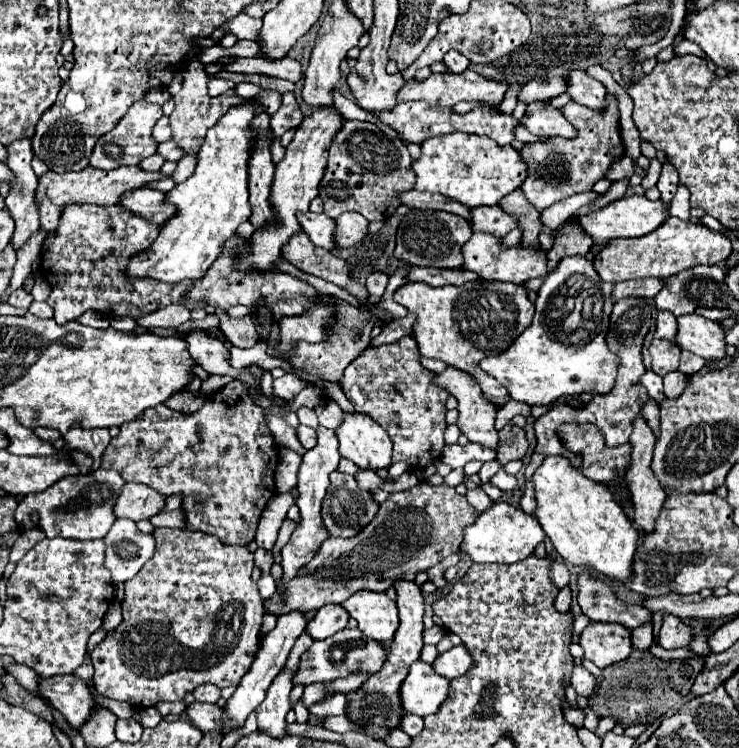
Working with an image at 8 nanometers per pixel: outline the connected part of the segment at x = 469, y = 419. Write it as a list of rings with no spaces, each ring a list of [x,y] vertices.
[[[445,369],[443,373],[439,373],[437,383],[441,387],[445,387],[453,397],[457,397],[459,401],[459,429],[461,433],[471,441],[471,443],[479,443],[487,449],[497,451],[499,449],[499,433],[495,429],[495,417],[497,417],[497,405],[493,401],[489,401],[483,391],[479,389],[477,379],[473,379],[469,373],[463,373],[459,369]]]

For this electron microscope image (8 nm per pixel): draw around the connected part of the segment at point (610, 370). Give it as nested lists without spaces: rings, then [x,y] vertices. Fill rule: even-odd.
[[[565,257],[555,273],[545,277],[545,283],[539,289],[535,301],[533,323],[513,341],[513,345],[503,351],[503,355],[485,357],[483,370],[495,377],[515,401],[529,405],[549,405],[559,397],[579,395],[583,401],[589,401],[597,393],[607,393],[617,377],[617,357],[607,349],[605,335],[609,329],[609,317],[613,309],[611,299],[613,283],[603,283],[595,267],[585,257]]]

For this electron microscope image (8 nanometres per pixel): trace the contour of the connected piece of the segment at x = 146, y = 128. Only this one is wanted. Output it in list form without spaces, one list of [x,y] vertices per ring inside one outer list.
[[[137,101],[135,105],[131,105],[131,109],[127,109],[127,113],[121,117],[121,121],[103,137],[99,137],[93,155],[91,155],[91,167],[95,169],[117,169],[123,165],[137,165],[143,157],[149,157],[155,153],[157,143],[151,137],[151,129],[157,123],[157,119],[163,117],[161,105],[153,105],[153,103],[145,103],[145,101]]]

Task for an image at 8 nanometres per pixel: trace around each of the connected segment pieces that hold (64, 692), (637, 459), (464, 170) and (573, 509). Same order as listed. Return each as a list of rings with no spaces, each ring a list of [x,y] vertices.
[[[75,675],[67,677],[51,677],[39,681],[39,693],[53,703],[57,711],[63,713],[63,717],[75,727],[81,729],[83,723],[99,709],[95,699],[89,693],[89,687],[85,681],[79,681]]]
[[[641,417],[635,419],[633,423],[633,431],[631,431],[631,437],[629,437],[629,443],[631,443],[631,465],[627,469],[627,483],[631,485],[631,493],[633,493],[633,509],[635,509],[635,519],[633,523],[645,531],[645,533],[653,533],[655,529],[655,521],[661,513],[661,507],[663,507],[663,501],[667,499],[667,495],[663,493],[659,481],[655,481],[653,477],[653,471],[651,471],[651,455],[653,455],[653,445],[655,445],[655,435],[653,435],[653,429],[647,425],[647,421]]]
[[[469,133],[429,137],[427,141],[423,141],[421,157],[413,161],[411,169],[417,177],[417,191],[441,193],[455,201],[463,201],[463,205],[467,207],[497,205],[505,195],[521,187],[527,175],[527,165],[511,145],[501,147],[489,137]]]
[[[547,457],[533,475],[539,519],[545,535],[555,545],[557,553],[571,565],[585,565],[599,575],[617,583],[633,577],[633,557],[639,541],[639,531],[625,517],[623,509],[613,501],[609,489],[575,471],[565,457]]]

